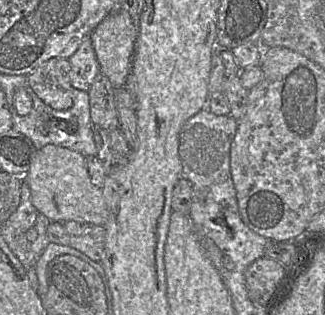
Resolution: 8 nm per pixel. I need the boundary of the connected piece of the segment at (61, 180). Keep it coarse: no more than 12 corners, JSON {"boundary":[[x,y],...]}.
{"boundary":[[48,144],[28,172],[50,222],[105,226],[109,210],[85,157]]}

